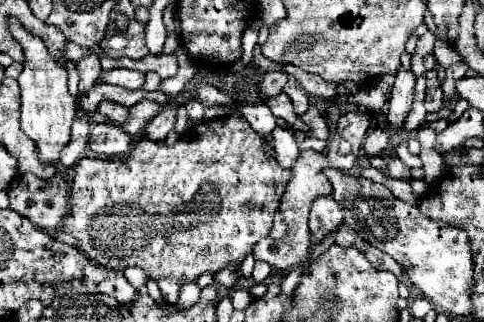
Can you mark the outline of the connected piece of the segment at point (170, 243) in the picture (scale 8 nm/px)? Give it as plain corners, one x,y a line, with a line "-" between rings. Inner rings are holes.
231,114
215,120
205,120
201,124
191,126
185,134
179,136
179,140
173,146
155,146
153,140
141,138
137,140
135,148
121,158
111,158
111,160
99,160
99,158
81,158
75,166
75,180
73,180
73,190
71,190
71,208
63,224
63,232
75,236
79,240
79,250
95,260
97,264
111,268
111,270
125,270
129,266
137,266
145,270
145,274
157,282
161,289
161,294
167,302
177,304
179,300
179,290
187,282
195,282
201,274
205,272
219,272
227,268
229,264
241,264
247,254
251,254
253,246
265,238
273,226
273,216
277,212
279,200
285,192
285,186
291,178
291,170
281,168
273,158
269,158
263,150
263,138
249,126
249,122
241,114

